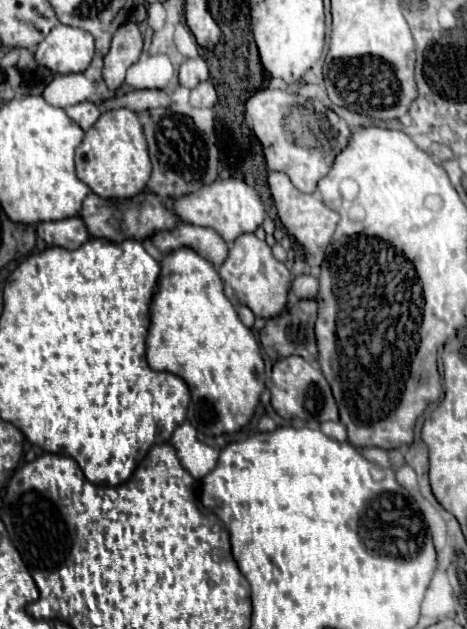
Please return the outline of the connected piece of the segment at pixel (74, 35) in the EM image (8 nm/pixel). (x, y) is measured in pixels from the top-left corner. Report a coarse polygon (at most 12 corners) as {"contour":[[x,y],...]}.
{"contour":[[58,24],[36,48],[54,74],[84,72],[94,36]]}

